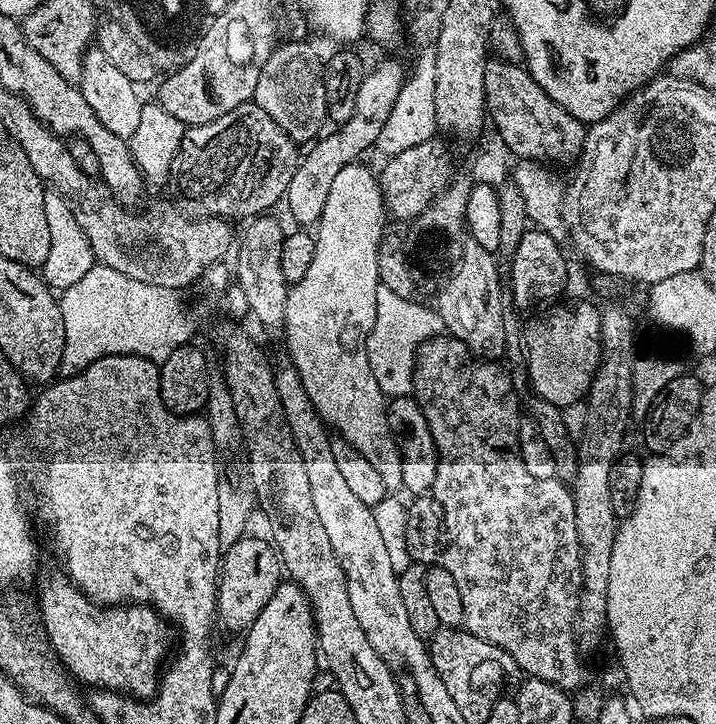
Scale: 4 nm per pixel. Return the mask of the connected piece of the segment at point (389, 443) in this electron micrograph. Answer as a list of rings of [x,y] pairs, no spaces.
[[[364,162],[342,166],[330,185],[330,195],[326,197],[326,206],[322,206],[320,223],[314,228],[314,258],[303,278],[288,289],[282,333],[288,356],[292,359],[289,360],[291,367],[299,370],[302,386],[306,386],[308,400],[315,406],[320,419],[329,429],[337,428],[340,431],[337,433],[347,444],[374,462],[374,466],[380,469],[385,489],[400,490],[404,487],[400,446],[388,425],[386,397],[374,379],[366,354],[368,332],[374,330],[378,294],[382,290],[378,278],[378,246],[386,235],[384,220],[386,209],[377,173],[371,172]]]

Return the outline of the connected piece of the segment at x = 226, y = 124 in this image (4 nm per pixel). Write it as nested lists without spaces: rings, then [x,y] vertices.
[[[254,102],[234,106],[230,114],[222,114],[222,118],[214,118],[214,122],[202,122],[185,127],[184,137],[178,146],[178,154],[174,154],[174,162],[170,162],[167,191],[172,191],[171,199],[181,209],[187,210],[191,215],[218,216],[233,218],[255,218],[269,211],[268,204],[281,203],[282,197],[290,186],[290,178],[294,178],[294,170],[298,163],[297,141],[291,140]]]

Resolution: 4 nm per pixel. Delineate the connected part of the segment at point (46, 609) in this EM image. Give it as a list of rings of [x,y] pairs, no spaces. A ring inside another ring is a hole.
[[[57,570],[40,580],[38,620],[69,677],[89,684],[89,689],[123,692],[137,700],[146,700],[156,693],[162,665],[169,659],[174,644],[174,632],[169,621],[151,604],[125,602],[101,606],[89,600],[63,571]]]

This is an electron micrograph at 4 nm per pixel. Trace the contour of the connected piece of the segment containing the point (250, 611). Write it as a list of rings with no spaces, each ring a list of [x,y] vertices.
[[[245,534],[223,553],[216,585],[216,620],[228,632],[247,630],[282,582],[280,557],[275,547],[261,536]]]

